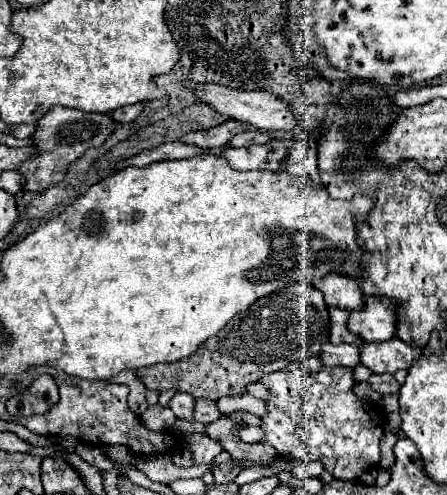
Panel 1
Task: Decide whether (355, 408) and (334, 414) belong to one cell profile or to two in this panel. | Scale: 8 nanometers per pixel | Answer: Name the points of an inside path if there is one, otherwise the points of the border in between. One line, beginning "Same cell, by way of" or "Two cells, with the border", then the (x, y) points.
Same cell, by way of (345, 412)

